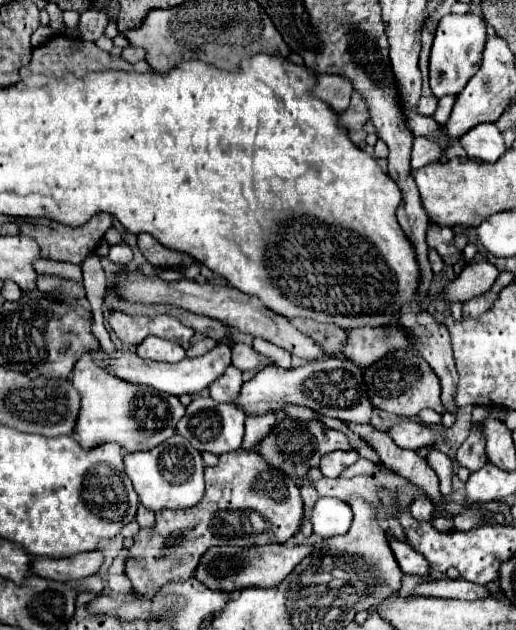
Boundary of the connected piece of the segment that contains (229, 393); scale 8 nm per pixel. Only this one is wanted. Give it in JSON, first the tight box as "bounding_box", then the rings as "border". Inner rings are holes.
{"bounding_box":[210,365,244,403],"border":[[[230,365],[224,375],[210,385],[210,397],[214,397],[214,401],[218,403],[234,403],[242,389],[244,381],[242,381],[242,371],[236,369],[234,365]]]}

